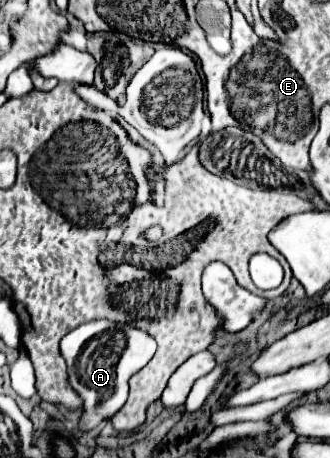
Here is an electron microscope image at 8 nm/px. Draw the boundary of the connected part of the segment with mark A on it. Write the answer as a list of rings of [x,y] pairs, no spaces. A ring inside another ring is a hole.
[[[93,319],[89,323],[79,325],[77,329],[73,329],[71,333],[67,333],[63,337],[61,351],[63,351],[63,357],[67,361],[69,385],[83,401],[81,417],[79,417],[79,431],[83,431],[83,433],[93,431],[103,421],[111,419],[125,405],[127,395],[129,395],[129,379],[131,379],[131,375],[135,371],[139,371],[147,361],[151,361],[151,357],[155,355],[155,349],[157,349],[157,343],[153,341],[153,337],[145,329],[139,329],[129,321],[117,323],[117,321],[111,321],[111,319]]]

